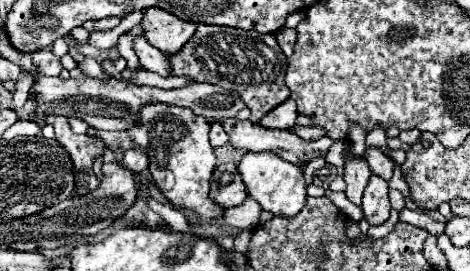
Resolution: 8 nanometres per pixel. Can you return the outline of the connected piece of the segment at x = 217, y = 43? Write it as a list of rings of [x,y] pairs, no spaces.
[[[198,25],[196,35],[192,35],[192,39],[176,55],[168,55],[168,61],[172,63],[172,75],[176,77],[188,77],[196,83],[212,83],[238,93],[252,113],[252,123],[258,123],[268,111],[290,97],[290,91],[284,85],[288,59],[274,35],[234,27]]]

